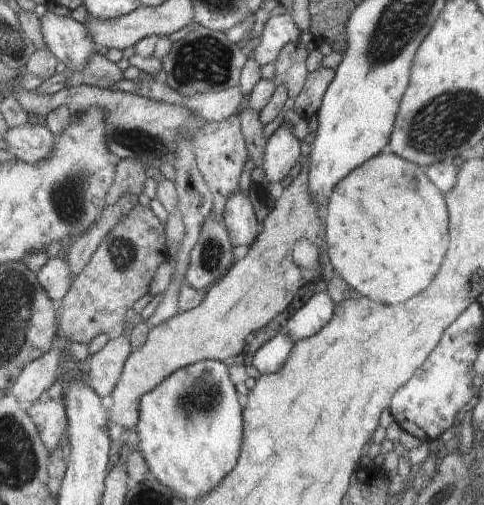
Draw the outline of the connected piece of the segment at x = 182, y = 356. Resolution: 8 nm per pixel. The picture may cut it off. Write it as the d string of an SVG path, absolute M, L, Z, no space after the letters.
M310 154L301 155L299 162L302 164L302 169L299 174L293 178L289 186L283 188L283 192L275 200L272 200L271 211L264 220L264 228L256 236L246 256L235 261L232 268L221 279L204 291L202 302L197 307L178 312L172 318L164 320L162 324L149 329L144 346L131 351L124 363L118 382L111 392L112 404L109 408L111 422L122 426L124 430L137 430L138 402L143 394L154 390L155 386L158 386L162 380L168 378L176 370L190 366L192 363L210 359L229 362L233 357L242 354L246 336L264 328L272 318L288 308L294 295L302 286L310 282L312 278L318 278L314 276L315 271L306 270L294 264L291 256L294 244L298 240L310 240L320 245L322 242L320 238L322 234L325 234L322 232L325 228L322 228L318 204L310 198L310 192L308 192L308 171L310 170L308 156Z

